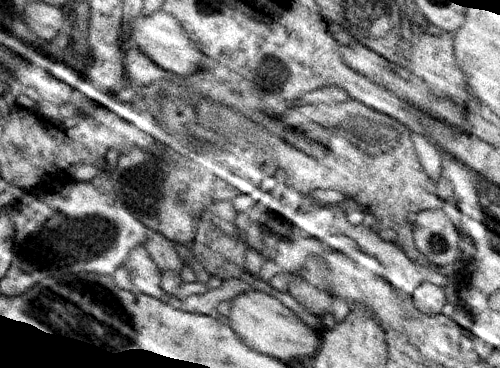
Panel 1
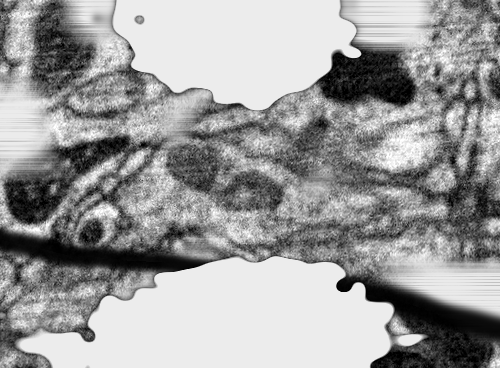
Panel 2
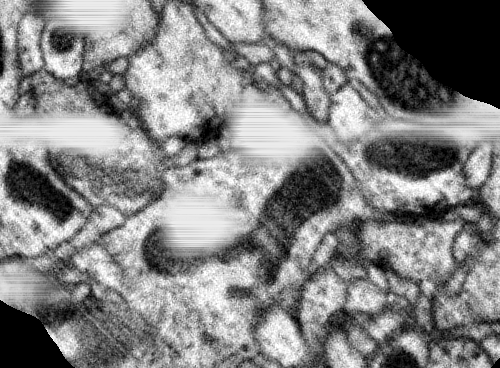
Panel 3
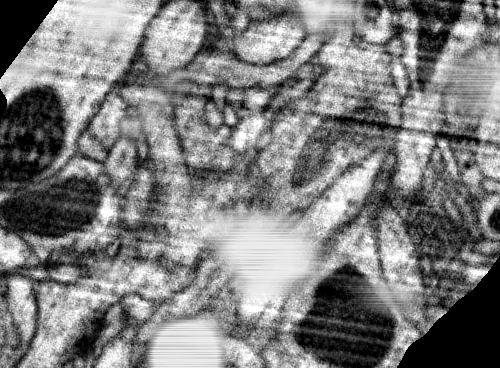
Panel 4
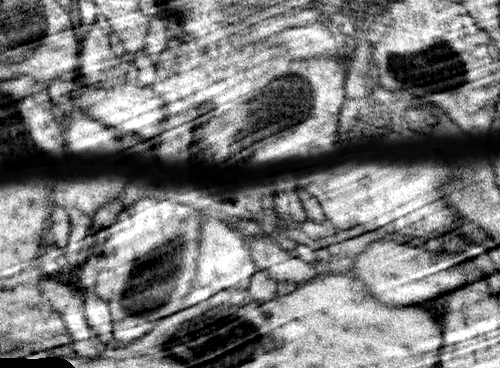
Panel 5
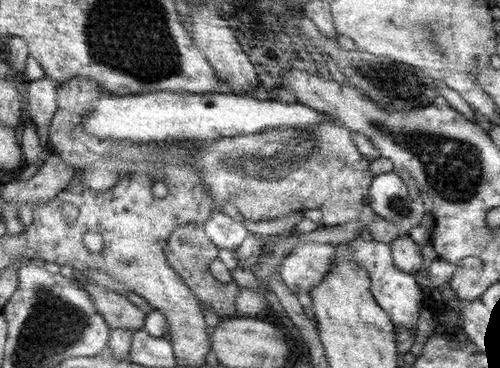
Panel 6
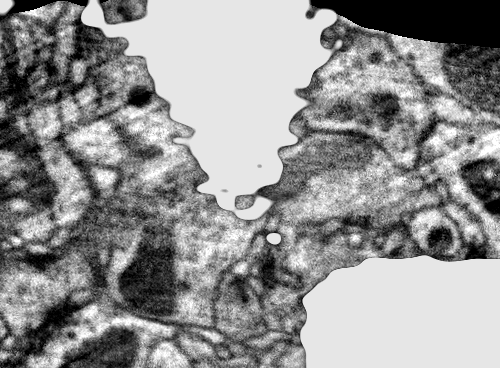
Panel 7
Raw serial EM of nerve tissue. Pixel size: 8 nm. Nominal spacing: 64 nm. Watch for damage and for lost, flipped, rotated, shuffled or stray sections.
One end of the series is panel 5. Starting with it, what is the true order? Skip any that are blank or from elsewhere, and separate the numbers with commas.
5, 3, 7, 1, 2, 4, 6

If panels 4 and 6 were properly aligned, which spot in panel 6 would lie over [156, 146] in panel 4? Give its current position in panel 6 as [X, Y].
[158, 296]

